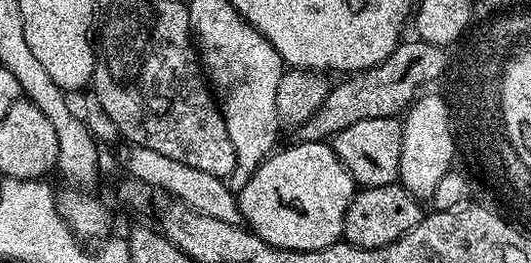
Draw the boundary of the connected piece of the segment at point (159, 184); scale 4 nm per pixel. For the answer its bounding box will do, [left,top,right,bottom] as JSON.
[124,145,241,224]

